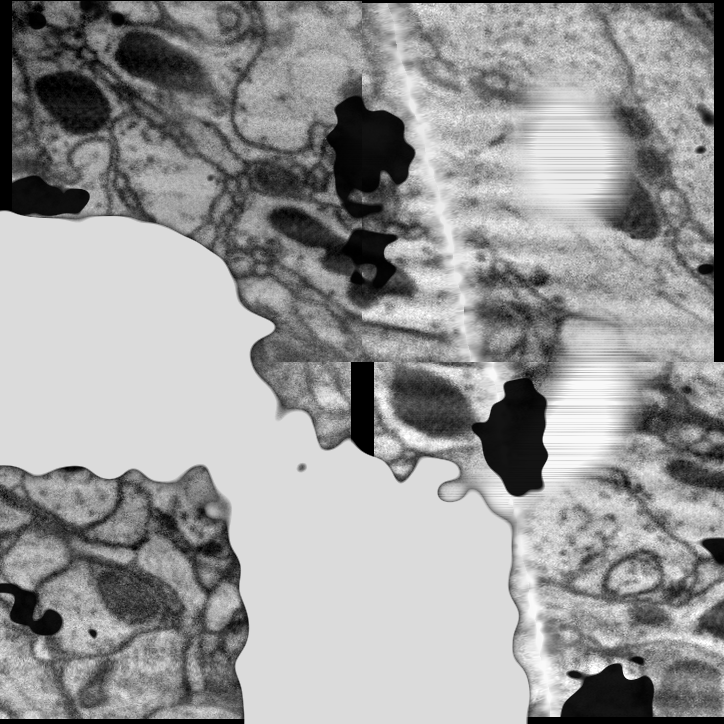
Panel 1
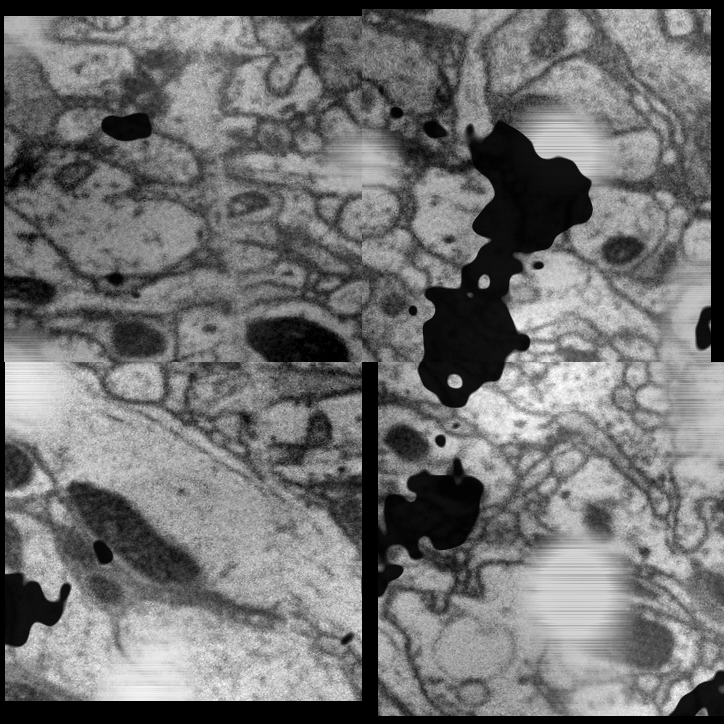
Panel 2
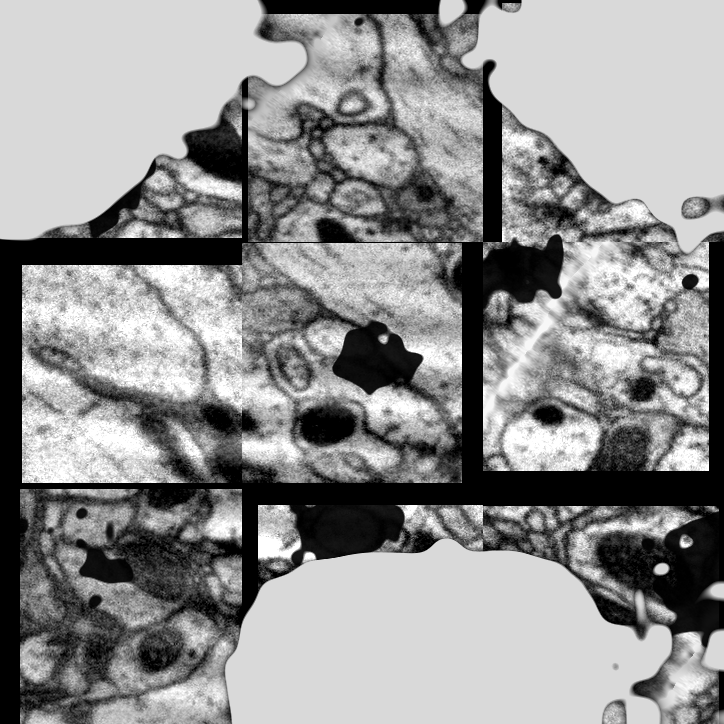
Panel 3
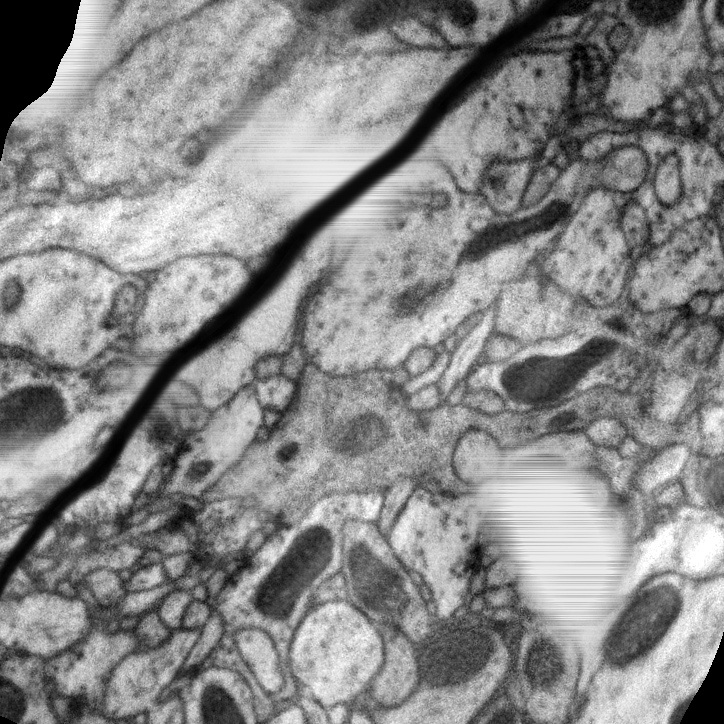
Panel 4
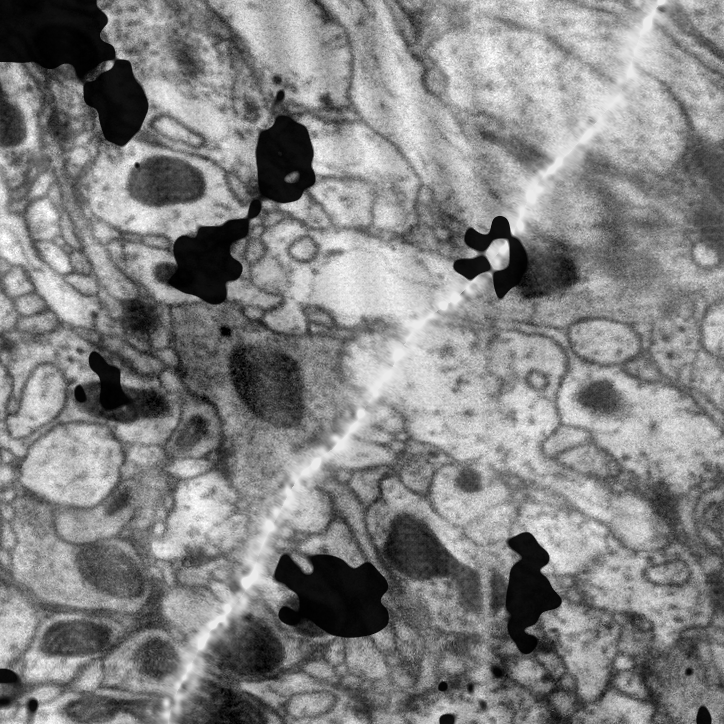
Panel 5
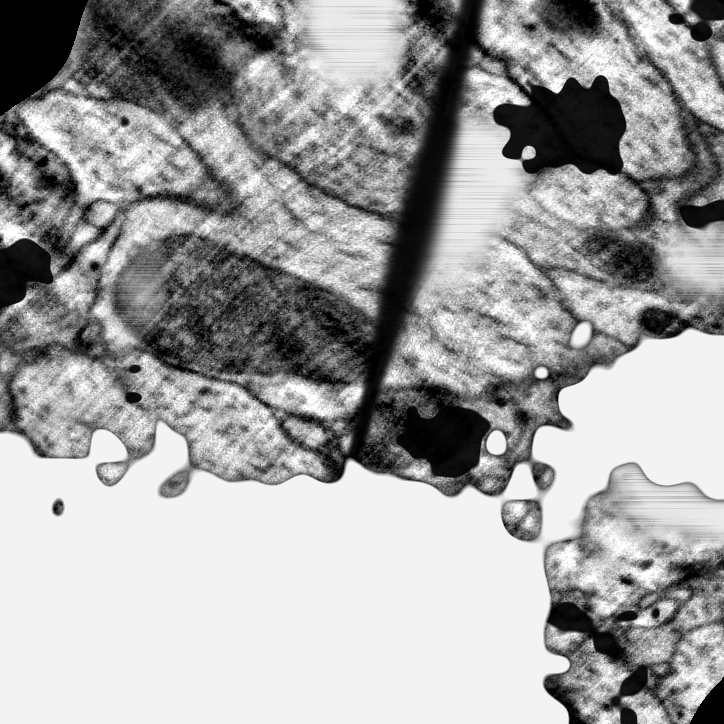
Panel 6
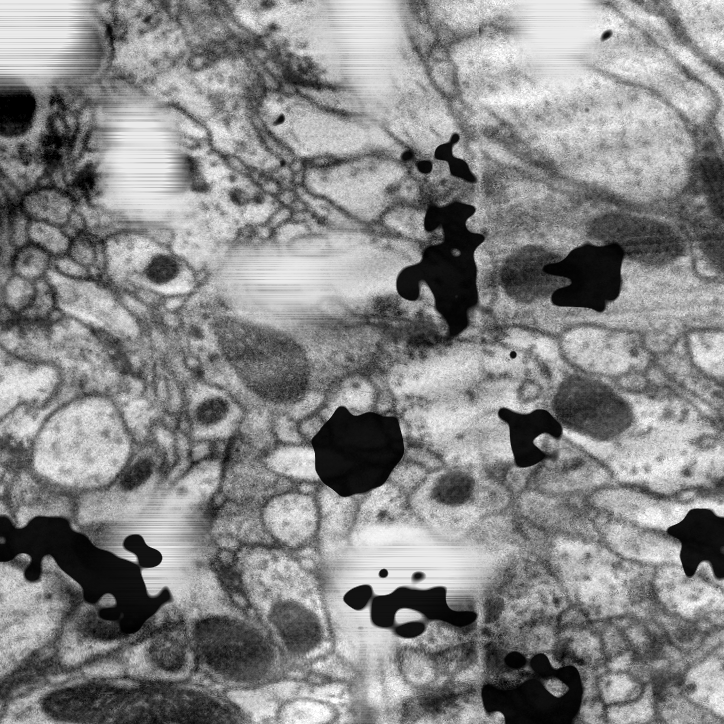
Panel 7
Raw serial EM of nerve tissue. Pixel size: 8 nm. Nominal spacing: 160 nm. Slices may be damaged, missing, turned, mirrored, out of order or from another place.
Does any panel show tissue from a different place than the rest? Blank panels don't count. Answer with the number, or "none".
6

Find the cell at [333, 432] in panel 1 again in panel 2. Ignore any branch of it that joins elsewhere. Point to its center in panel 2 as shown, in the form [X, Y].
[412, 323]

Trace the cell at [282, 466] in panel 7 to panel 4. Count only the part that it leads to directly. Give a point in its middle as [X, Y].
[460, 365]

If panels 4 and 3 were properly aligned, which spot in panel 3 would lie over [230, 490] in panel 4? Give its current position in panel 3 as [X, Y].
[663, 281]

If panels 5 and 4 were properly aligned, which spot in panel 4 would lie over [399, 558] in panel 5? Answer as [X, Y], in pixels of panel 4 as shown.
[553, 402]

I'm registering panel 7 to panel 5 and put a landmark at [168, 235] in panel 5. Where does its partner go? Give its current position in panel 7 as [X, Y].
[174, 226]

